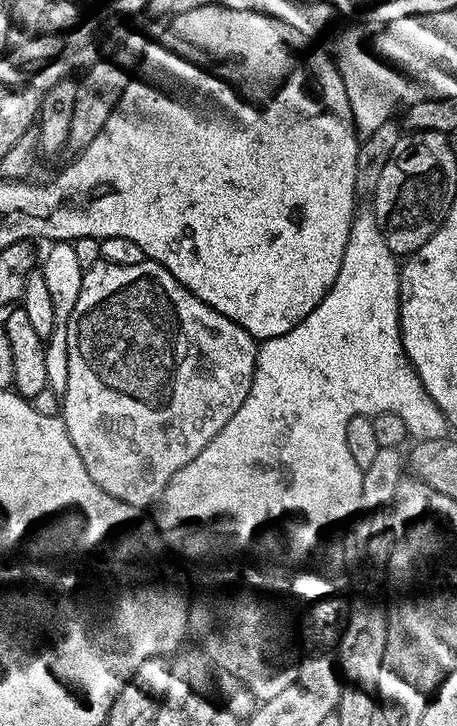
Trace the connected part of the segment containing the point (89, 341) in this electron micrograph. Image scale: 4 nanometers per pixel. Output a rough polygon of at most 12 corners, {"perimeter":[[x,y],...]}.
{"perimeter":[[100,259],[62,419],[151,509],[234,418],[258,341],[170,270]]}

